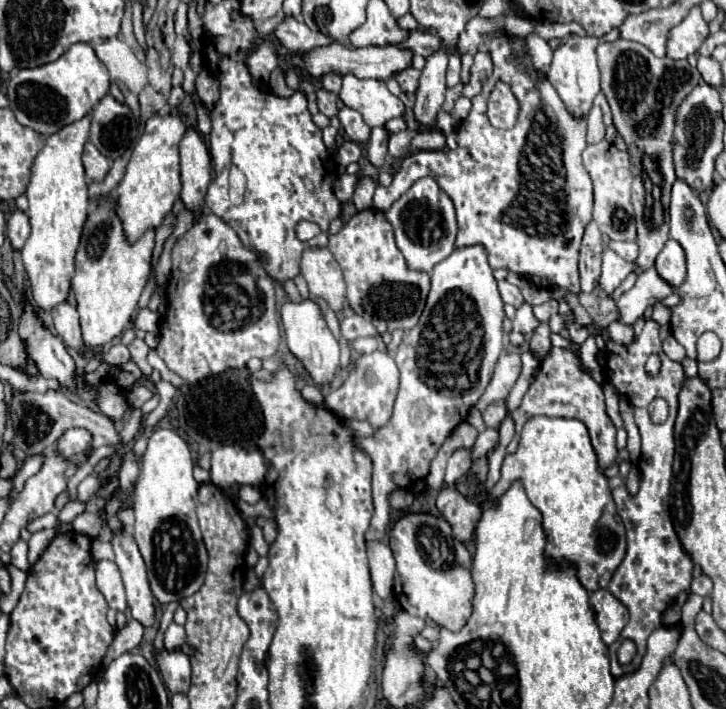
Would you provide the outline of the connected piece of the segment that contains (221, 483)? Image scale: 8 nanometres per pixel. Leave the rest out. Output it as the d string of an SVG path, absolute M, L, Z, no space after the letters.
M221 446L211 452L211 482L219 488L233 484L259 484L267 474L267 458L261 450L247 452L235 446Z

